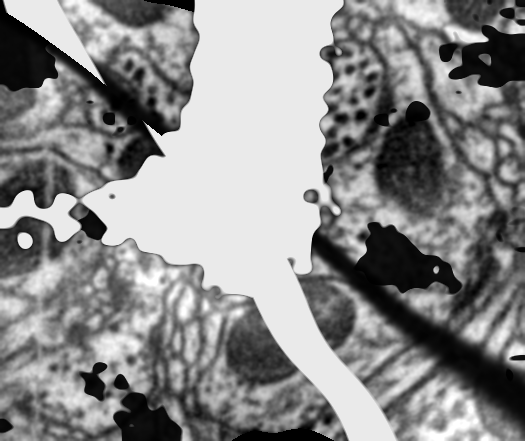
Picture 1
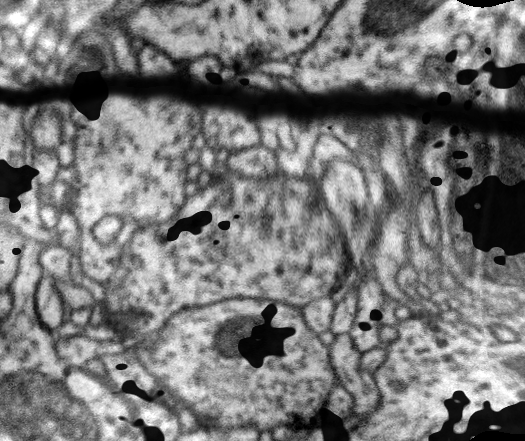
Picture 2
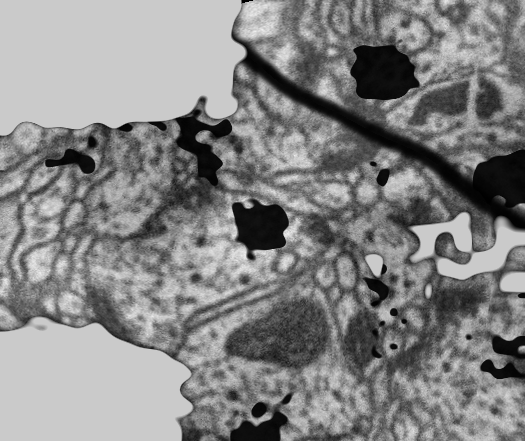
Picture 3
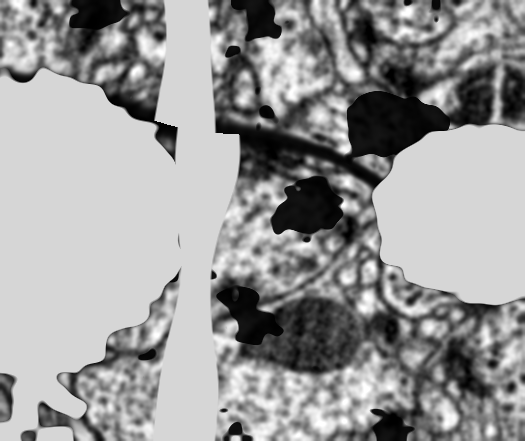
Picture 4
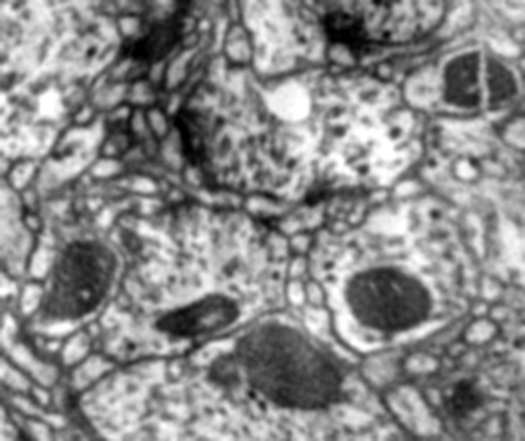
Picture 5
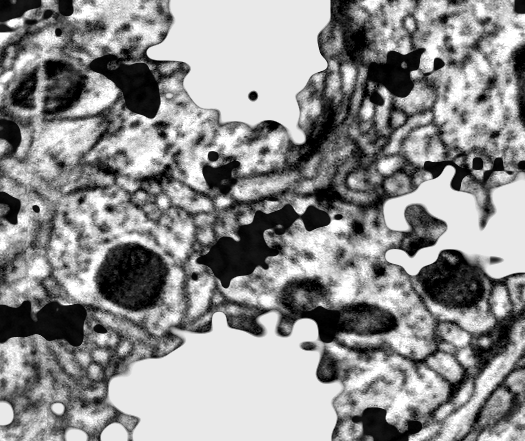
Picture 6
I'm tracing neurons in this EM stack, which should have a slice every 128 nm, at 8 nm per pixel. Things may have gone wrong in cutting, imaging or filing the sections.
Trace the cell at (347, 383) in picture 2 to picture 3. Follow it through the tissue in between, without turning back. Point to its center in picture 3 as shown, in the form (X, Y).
(363, 343)

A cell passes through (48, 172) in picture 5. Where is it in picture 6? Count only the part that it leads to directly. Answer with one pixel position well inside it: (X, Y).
(422, 146)

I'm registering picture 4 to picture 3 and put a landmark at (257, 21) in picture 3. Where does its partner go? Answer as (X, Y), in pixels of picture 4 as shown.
(279, 9)

